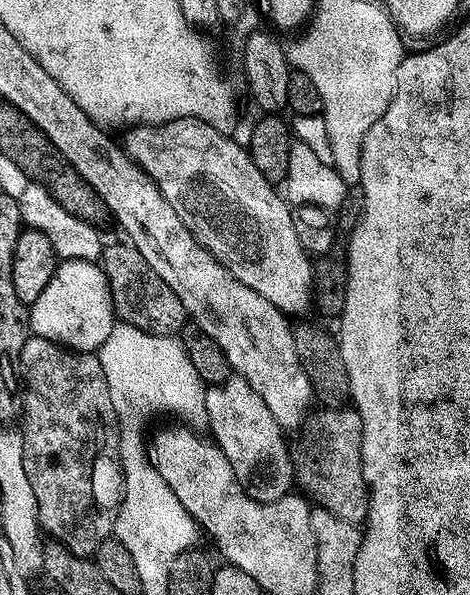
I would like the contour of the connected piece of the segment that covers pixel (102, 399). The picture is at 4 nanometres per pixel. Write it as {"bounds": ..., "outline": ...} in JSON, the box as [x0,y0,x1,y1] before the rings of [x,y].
{"bounds":[18,335,124,558],"outline":[[[29,335],[20,351],[18,371],[22,377],[22,435],[24,438],[24,469],[26,478],[30,478],[30,486],[34,490],[34,498],[38,498],[38,522],[45,533],[53,536],[57,545],[63,545],[74,556],[88,558],[93,555],[102,542],[106,542],[116,530],[116,515],[120,509],[120,498],[124,491],[124,471],[120,469],[119,436],[120,426],[116,420],[114,405],[110,400],[110,389],[103,374],[102,363],[96,354],[91,352],[73,351],[54,341],[36,335]]]}

